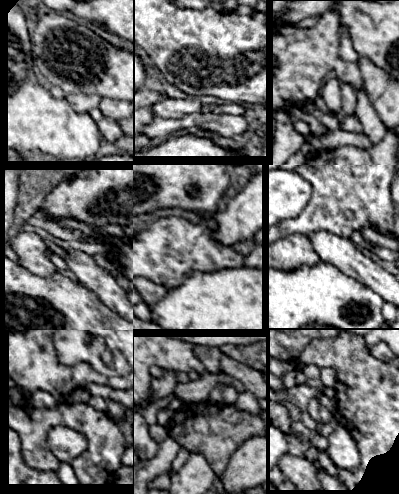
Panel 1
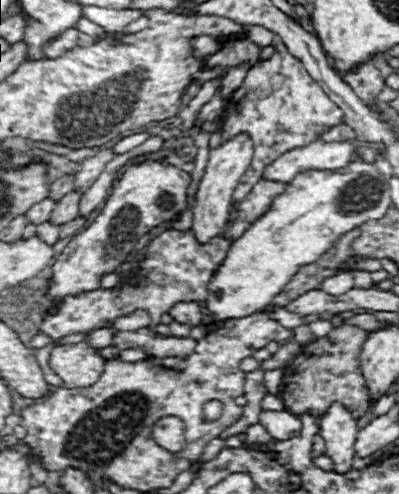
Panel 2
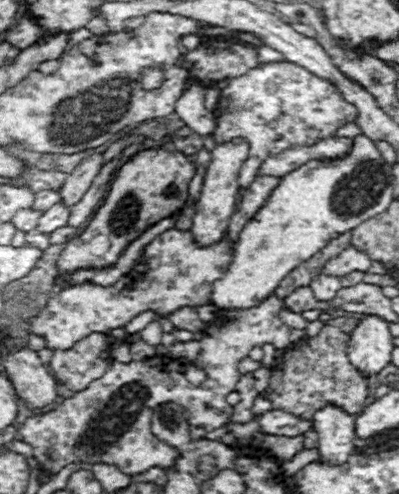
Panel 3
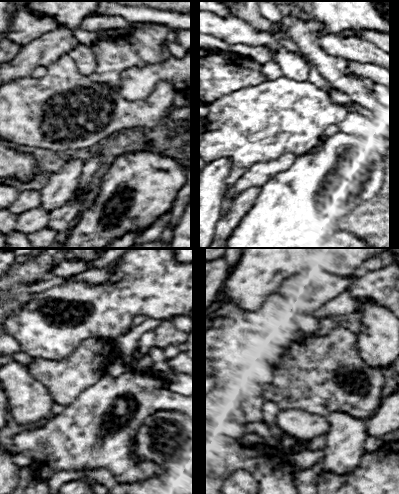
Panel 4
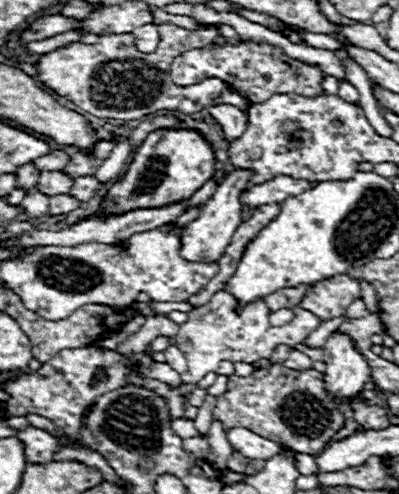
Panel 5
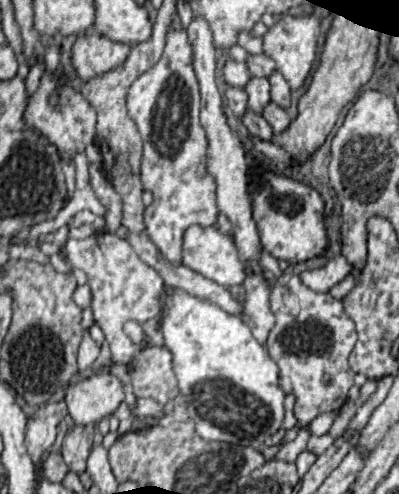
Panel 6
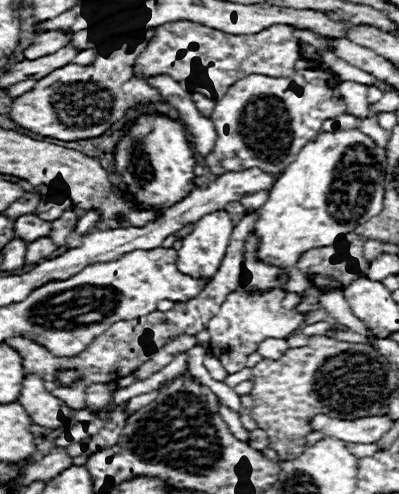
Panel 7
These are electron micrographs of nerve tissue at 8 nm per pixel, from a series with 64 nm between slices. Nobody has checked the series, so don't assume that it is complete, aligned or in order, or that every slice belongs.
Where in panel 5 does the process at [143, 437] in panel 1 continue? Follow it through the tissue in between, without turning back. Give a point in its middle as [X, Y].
[251, 447]

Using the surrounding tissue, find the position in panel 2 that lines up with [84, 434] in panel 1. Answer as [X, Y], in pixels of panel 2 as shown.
[238, 475]

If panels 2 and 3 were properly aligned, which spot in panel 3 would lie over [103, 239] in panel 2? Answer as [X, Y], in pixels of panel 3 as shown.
[101, 241]

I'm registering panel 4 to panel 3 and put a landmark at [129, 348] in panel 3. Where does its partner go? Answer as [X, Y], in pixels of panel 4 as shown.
[117, 358]

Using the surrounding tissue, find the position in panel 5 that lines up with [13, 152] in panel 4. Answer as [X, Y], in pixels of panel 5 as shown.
[56, 108]

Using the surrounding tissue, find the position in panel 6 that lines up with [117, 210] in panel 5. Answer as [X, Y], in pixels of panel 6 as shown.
[241, 164]

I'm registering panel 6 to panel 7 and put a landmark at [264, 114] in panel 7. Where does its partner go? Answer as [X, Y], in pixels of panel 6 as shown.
[320, 339]

